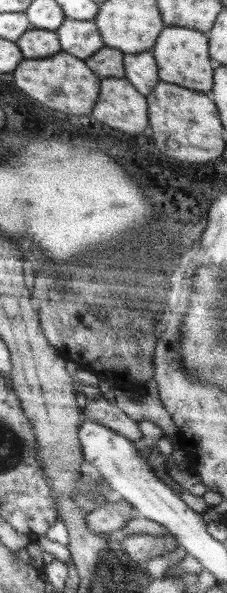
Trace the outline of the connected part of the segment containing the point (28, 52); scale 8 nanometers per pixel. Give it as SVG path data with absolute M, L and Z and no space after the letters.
M30 28L16 43L23 58L45 58L61 51L57 33L41 28Z

